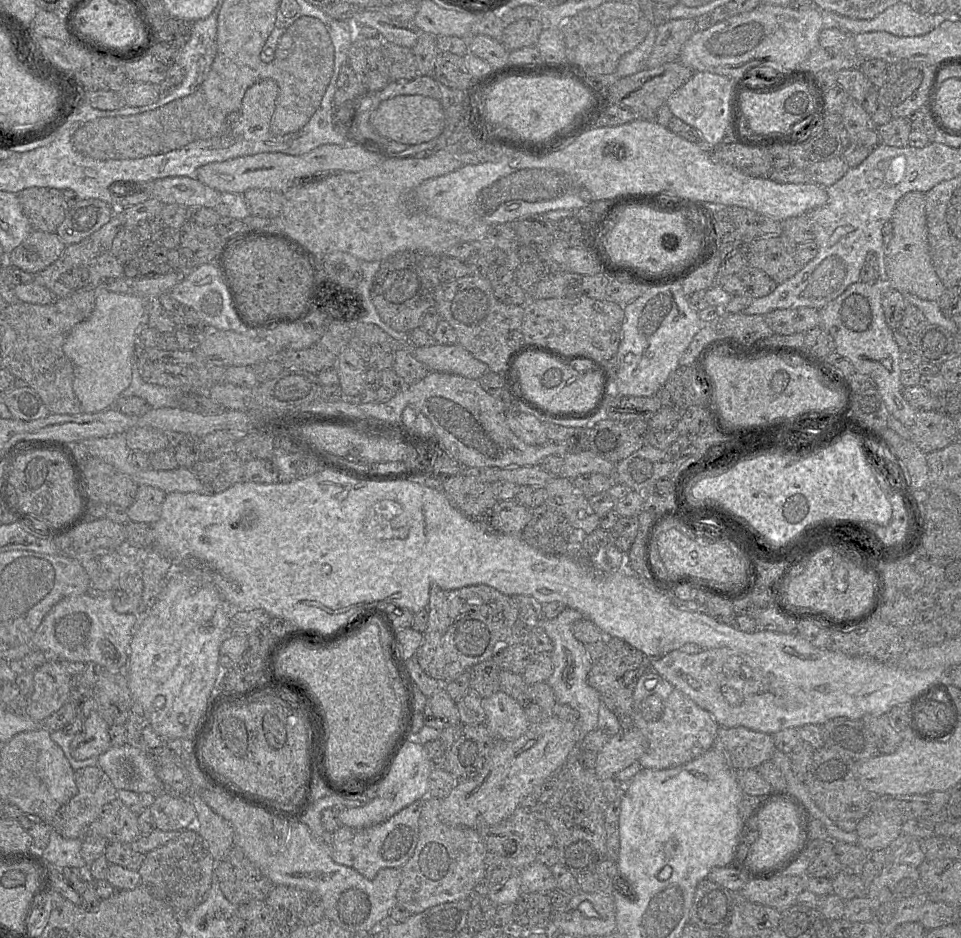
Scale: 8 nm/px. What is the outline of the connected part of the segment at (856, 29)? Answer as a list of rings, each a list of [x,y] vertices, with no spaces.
[[[899,2],[877,17],[853,19],[831,11],[821,11],[824,28],[839,28],[853,35],[883,31],[896,36],[915,37],[932,31],[942,17],[914,11],[907,2]]]

